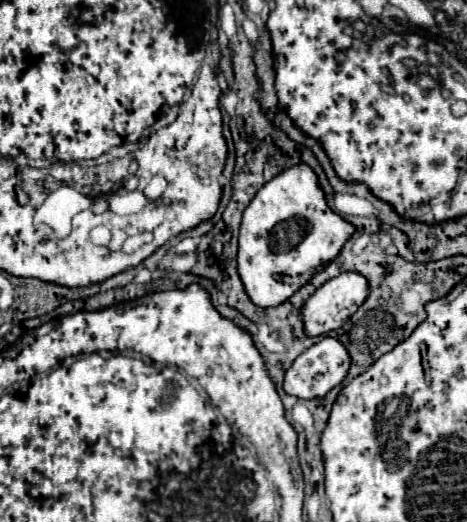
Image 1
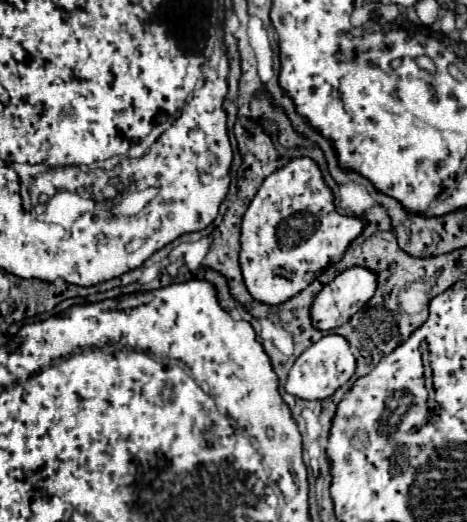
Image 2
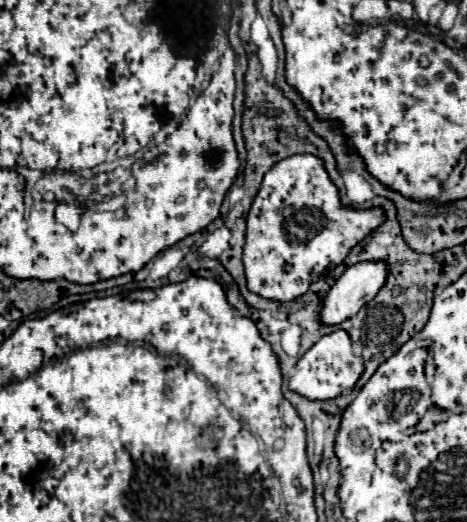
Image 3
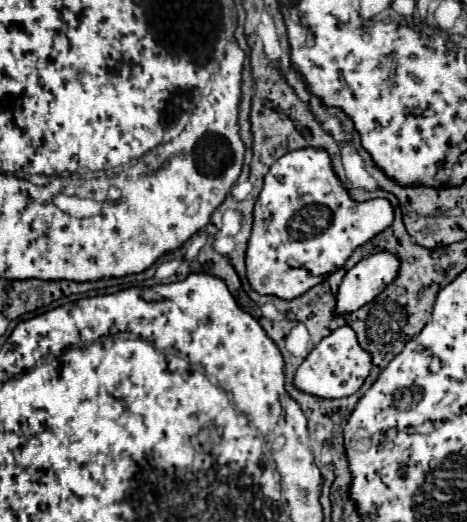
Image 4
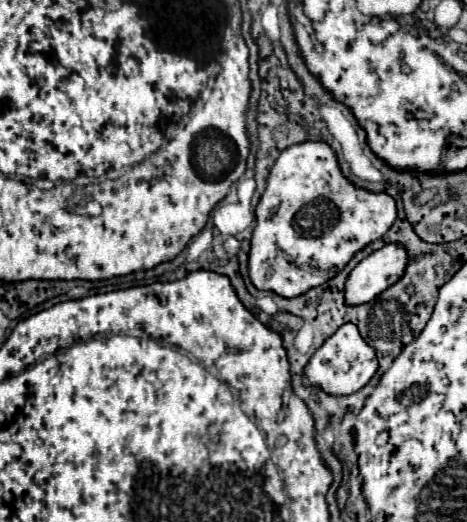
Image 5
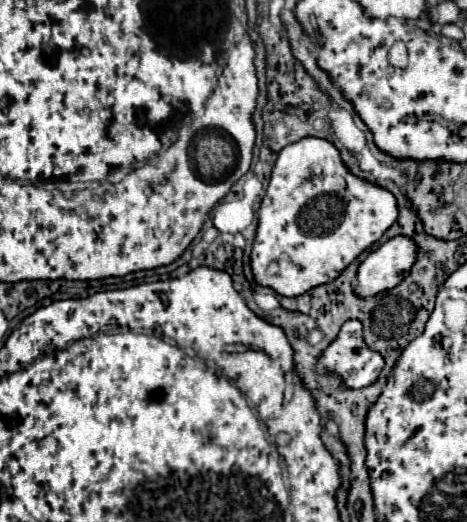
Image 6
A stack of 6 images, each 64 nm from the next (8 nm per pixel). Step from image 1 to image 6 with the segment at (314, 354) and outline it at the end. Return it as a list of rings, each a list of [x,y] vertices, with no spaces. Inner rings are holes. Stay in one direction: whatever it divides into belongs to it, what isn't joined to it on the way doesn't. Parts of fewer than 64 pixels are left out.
[[[348,320],[338,338],[324,350],[324,356],[320,356],[320,364],[326,372],[344,376],[348,388],[364,388],[378,380],[384,358],[362,342],[360,320]]]

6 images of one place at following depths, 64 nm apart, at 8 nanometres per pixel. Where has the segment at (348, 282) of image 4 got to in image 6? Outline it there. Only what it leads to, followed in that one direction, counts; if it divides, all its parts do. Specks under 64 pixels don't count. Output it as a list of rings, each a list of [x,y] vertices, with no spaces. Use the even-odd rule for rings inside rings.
[[[394,236],[388,242],[384,242],[378,250],[370,252],[368,258],[358,268],[358,286],[356,294],[376,296],[382,290],[390,290],[396,284],[400,284],[412,264],[416,262],[418,246],[408,236]]]

